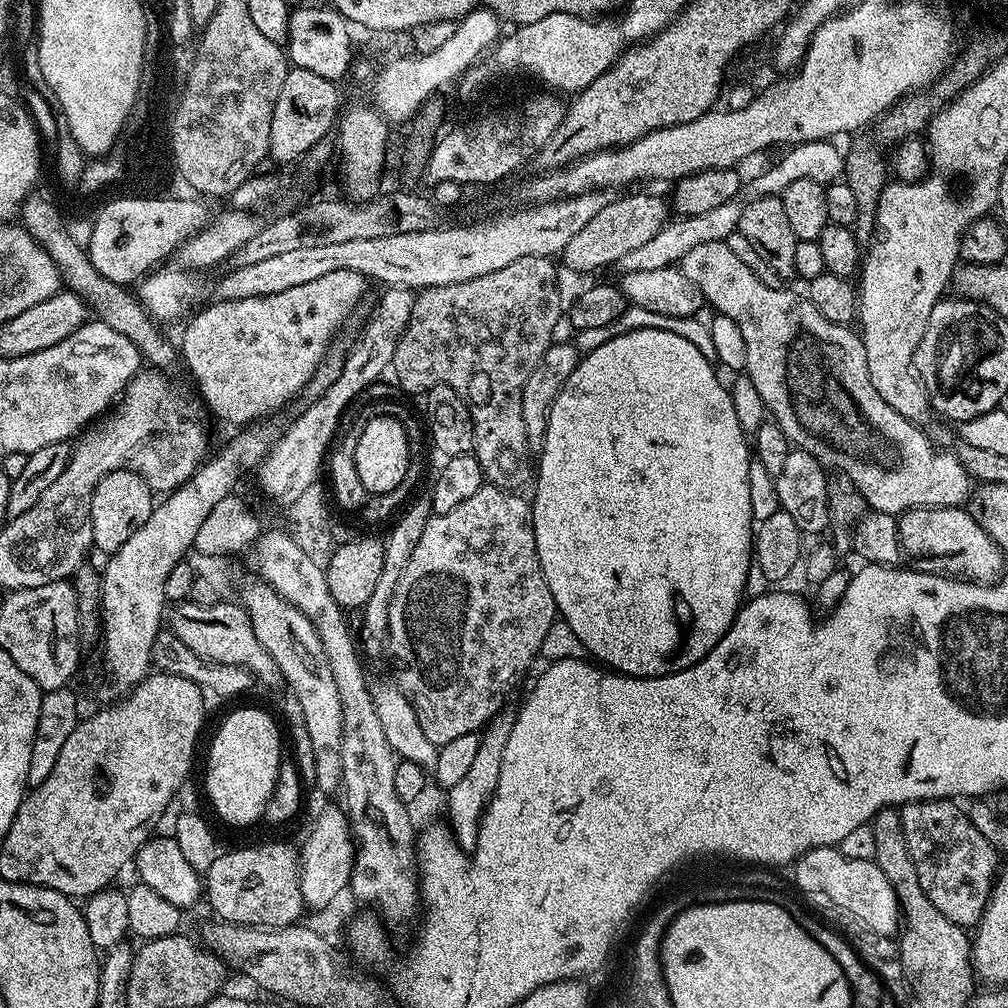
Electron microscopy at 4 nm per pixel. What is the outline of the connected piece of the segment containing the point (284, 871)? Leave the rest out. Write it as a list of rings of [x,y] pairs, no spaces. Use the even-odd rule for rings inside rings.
[[[272,840],[249,848],[221,851],[206,874],[206,904],[226,924],[245,924],[251,928],[285,928],[305,915],[300,858],[297,849]]]

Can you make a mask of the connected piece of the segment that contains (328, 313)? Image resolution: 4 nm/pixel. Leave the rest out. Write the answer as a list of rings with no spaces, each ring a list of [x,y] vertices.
[[[333,270],[331,274],[322,274],[322,278],[314,278],[314,282],[306,282],[306,286],[290,286],[290,290],[282,290],[282,294],[245,300],[222,300],[212,302],[209,308],[201,307],[183,325],[184,337],[178,340],[178,352],[182,357],[182,364],[184,360],[189,374],[196,379],[206,408],[208,403],[209,410],[228,424],[252,426],[263,421],[260,420],[263,416],[290,403],[295,396],[297,399],[321,360],[329,355],[331,348],[328,347],[331,346],[336,331],[359,306],[360,299],[364,296],[364,284],[366,285],[366,277],[354,274],[354,270]]]

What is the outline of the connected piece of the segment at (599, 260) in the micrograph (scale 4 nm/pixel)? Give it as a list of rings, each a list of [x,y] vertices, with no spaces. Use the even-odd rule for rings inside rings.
[[[628,194],[614,201],[611,199],[566,244],[560,255],[561,263],[563,261],[572,272],[594,272],[615,265],[624,254],[656,236],[666,224],[669,214],[667,201],[658,196]]]

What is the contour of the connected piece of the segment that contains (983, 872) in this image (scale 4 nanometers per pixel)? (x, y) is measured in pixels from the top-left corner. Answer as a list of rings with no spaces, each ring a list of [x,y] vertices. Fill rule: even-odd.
[[[915,800],[913,804],[903,805],[899,809],[899,814],[906,836],[906,847],[910,858],[913,859],[926,898],[954,924],[979,924],[988,900],[992,897],[992,885],[995,884],[998,875],[996,849],[990,842],[986,842],[986,838],[982,838],[982,834],[978,834],[978,826],[974,826],[974,822],[970,822],[970,818],[966,818],[966,814],[962,814],[962,810],[958,810],[958,806],[952,800]]]

